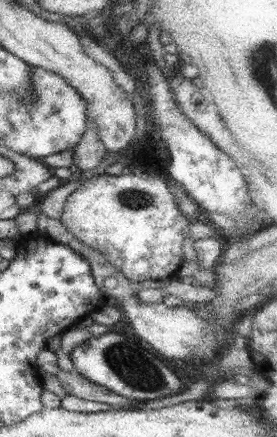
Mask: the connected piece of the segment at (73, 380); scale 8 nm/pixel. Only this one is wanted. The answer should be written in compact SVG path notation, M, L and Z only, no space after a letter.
M59 369L57 377L70 395L82 400L104 402L104 404L113 406L114 409L128 409L128 406L141 406L142 402L145 403L144 401L120 396L109 388L84 378L75 369L69 372Z

